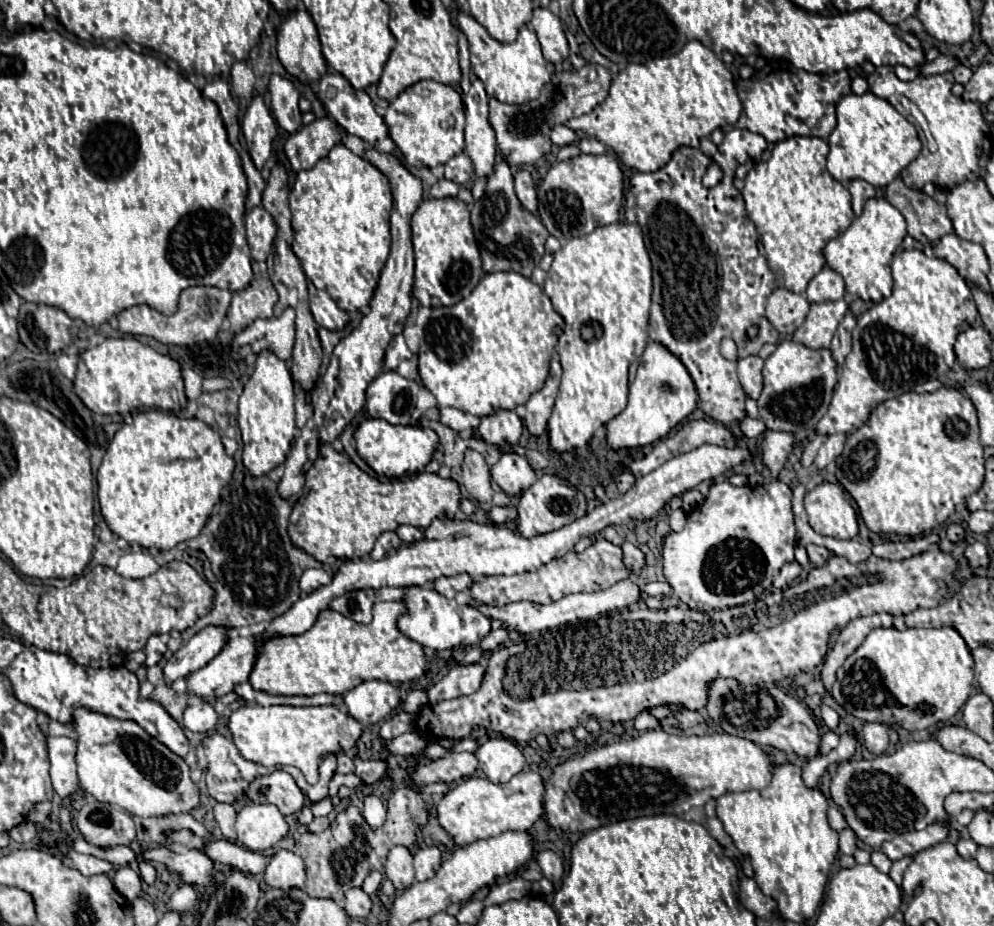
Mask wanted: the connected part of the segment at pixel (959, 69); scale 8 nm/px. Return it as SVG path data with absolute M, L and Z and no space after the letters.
M960 63L960 65L956 65L956 67L952 69L952 75L954 75L954 79L956 79L958 83L962 83L962 85L966 85L966 83L970 81L970 77L972 77L972 69Z

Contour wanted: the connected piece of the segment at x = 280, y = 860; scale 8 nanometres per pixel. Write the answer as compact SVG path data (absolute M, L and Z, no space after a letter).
M278 849L272 855L270 865L266 867L264 881L272 889L304 889L306 881L306 871L304 871L304 861L300 855L288 849Z

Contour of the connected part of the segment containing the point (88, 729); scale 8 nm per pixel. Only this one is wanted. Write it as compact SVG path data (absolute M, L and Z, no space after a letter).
M78 707L74 709L70 727L78 733L76 765L84 793L138 817L184 813L200 805L198 787L190 779L190 769L184 759L150 737L136 721L118 721L116 717Z

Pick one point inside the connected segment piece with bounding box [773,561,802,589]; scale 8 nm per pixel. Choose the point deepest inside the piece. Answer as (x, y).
(790, 571)

